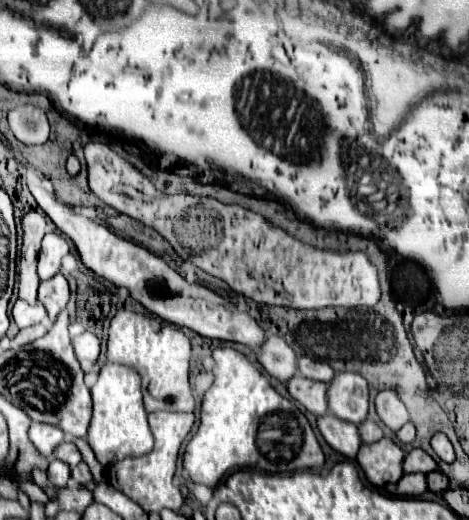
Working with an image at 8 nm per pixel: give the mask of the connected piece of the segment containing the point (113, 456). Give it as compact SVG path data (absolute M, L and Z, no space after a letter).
M105 364L99 380L91 389L92 418L87 442L103 466L115 464L127 456L143 456L153 448L153 436L147 424L143 396L139 392L139 374L119 364Z

